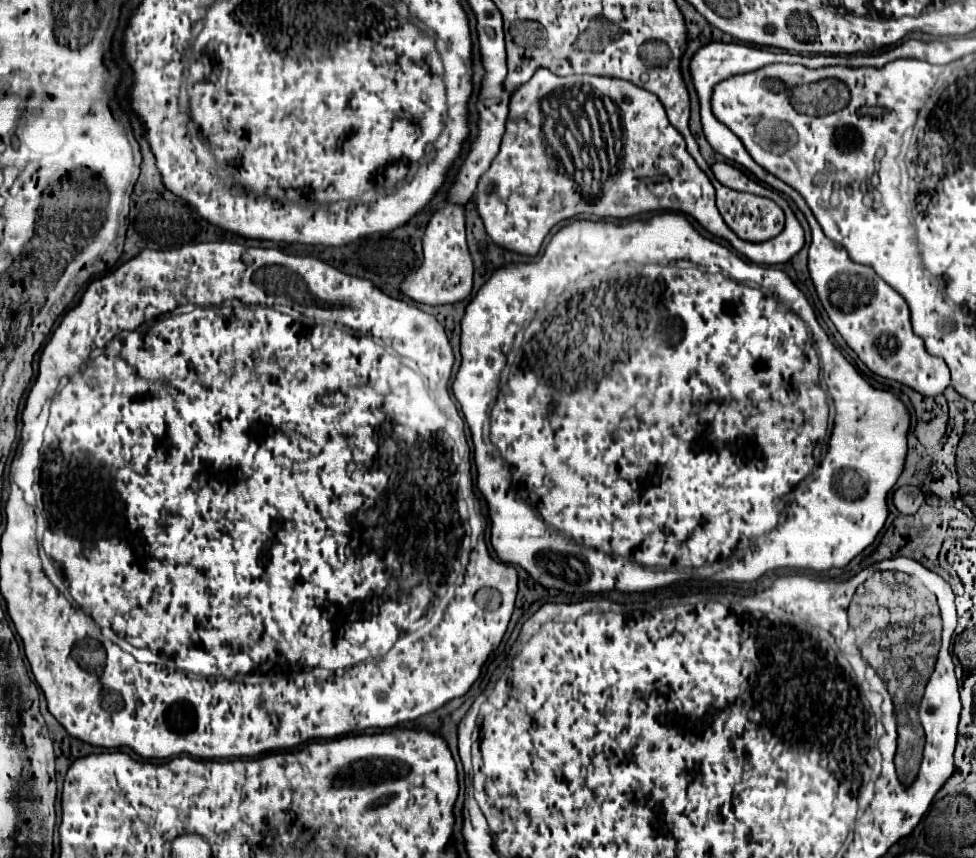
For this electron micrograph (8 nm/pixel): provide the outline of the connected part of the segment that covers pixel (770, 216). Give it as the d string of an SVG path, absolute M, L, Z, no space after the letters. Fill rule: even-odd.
M712 178L712 186L716 188L716 208L722 214L728 228L738 238L748 240L748 242L766 242L766 240L778 236L784 230L784 212L776 202L772 202L768 198L748 194L748 192L730 190L730 188L722 186L716 178Z

